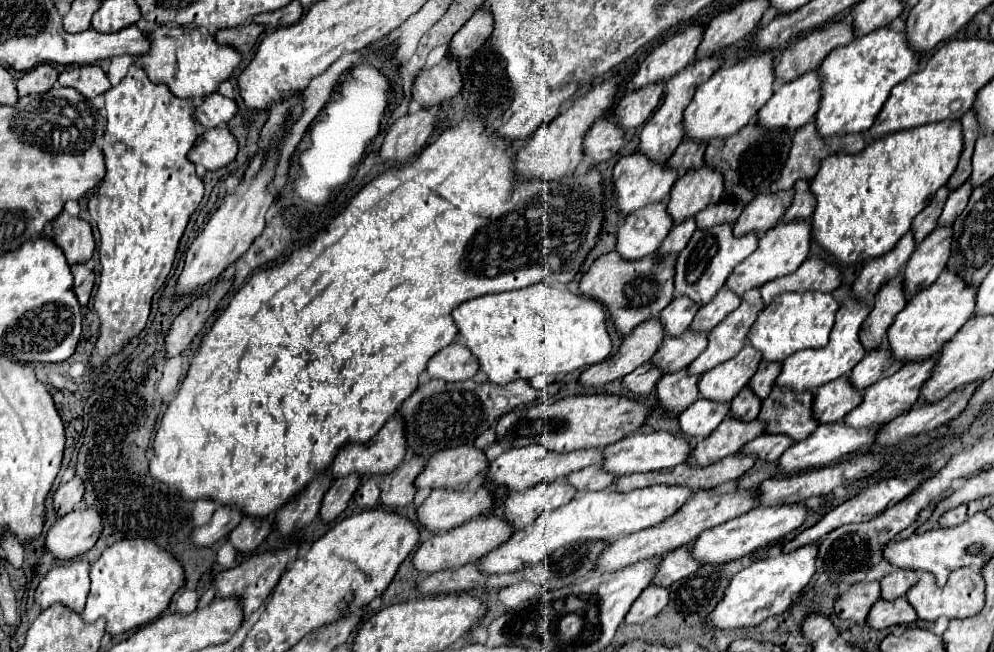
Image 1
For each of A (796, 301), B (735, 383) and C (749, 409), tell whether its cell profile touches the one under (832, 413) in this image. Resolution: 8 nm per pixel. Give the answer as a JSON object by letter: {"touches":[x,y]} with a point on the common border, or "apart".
{"A":"apart","B":"apart","C":"apart"}

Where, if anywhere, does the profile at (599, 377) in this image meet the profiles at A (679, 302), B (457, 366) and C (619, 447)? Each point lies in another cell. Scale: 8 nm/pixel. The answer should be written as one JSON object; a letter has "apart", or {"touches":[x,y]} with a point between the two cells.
{"A":{"touches":[662,325]},"B":"apart","C":"apart"}

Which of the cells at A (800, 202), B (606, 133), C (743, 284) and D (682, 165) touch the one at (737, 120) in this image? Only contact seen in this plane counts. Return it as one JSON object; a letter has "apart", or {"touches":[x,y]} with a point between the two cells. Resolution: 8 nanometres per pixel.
{"A":"apart","B":"apart","C":"apart","D":{"touches":[695,141]}}

